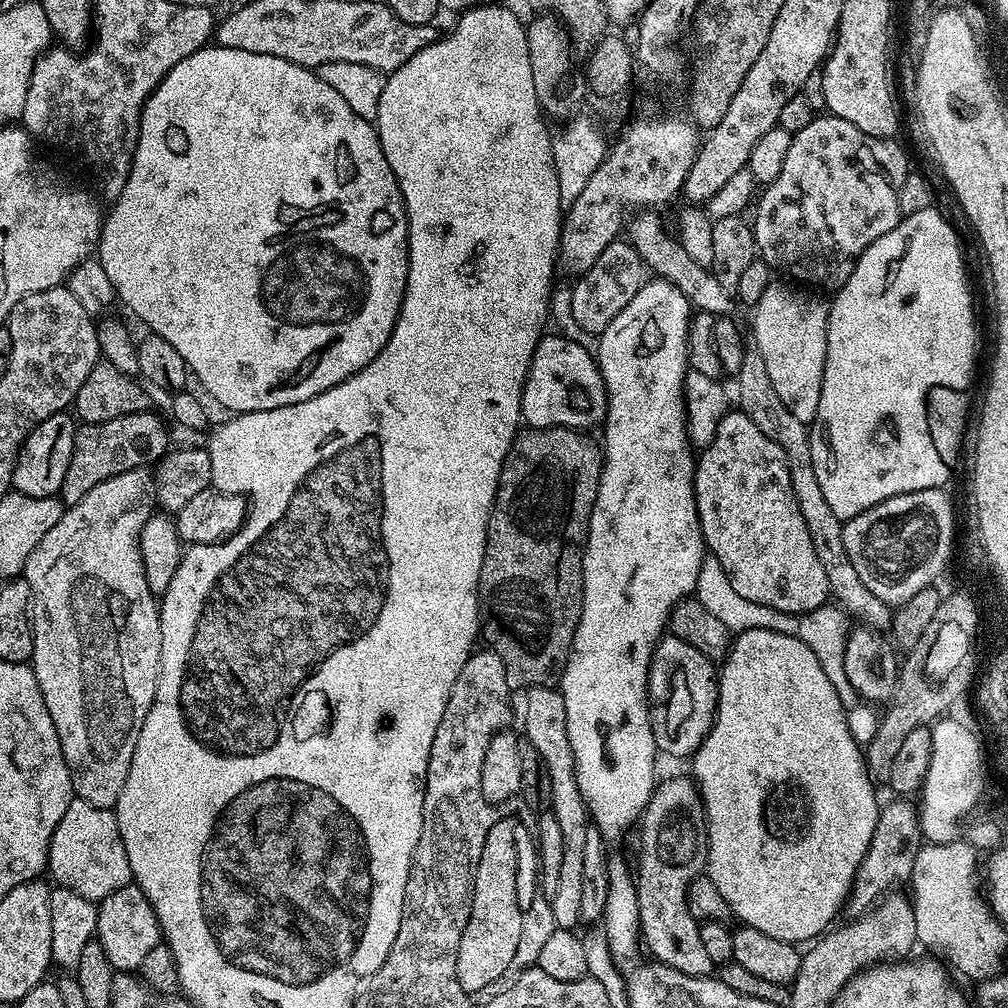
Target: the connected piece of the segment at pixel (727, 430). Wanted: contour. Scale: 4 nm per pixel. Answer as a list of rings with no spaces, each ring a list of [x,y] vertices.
[[[729,410],[718,422],[718,434],[714,434],[714,442],[710,442],[708,448],[699,453],[695,461],[696,466],[696,513],[700,519],[700,528],[704,532],[704,542],[711,559],[718,561],[726,578],[730,578],[730,586],[742,598],[750,602],[758,602],[758,606],[770,606],[779,612],[788,612],[791,616],[798,616],[801,612],[813,612],[825,607],[829,603],[830,593],[826,582],[826,570],[822,570],[822,562],[818,562],[818,554],[814,551],[814,542],[810,542],[810,530],[806,530],[806,518],[802,518],[802,510],[798,506],[798,498],[794,498],[794,486],[790,482],[790,466],[786,462],[786,454],[774,438],[766,438],[754,422],[745,412],[739,410]]]

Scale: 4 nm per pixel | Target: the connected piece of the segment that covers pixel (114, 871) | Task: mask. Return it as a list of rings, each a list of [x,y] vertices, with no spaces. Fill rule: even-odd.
[[[73,798],[70,806],[66,806],[66,814],[62,814],[62,822],[54,830],[48,843],[47,875],[56,879],[55,883],[62,888],[74,890],[74,894],[82,894],[82,898],[93,902],[105,900],[114,890],[122,890],[122,886],[130,883],[126,846],[122,846],[122,834],[118,830],[115,811],[111,808],[90,806],[90,802]]]

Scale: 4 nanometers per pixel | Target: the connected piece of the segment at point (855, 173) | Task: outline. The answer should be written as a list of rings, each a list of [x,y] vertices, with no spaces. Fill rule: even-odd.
[[[820,114],[813,115],[810,126],[806,126],[804,129],[792,133],[790,150],[786,154],[786,163],[783,164],[778,178],[774,178],[774,182],[770,182],[763,191],[759,193],[758,199],[754,204],[754,209],[756,208],[756,220],[753,219],[751,225],[752,233],[756,239],[756,251],[759,259],[765,260],[777,273],[785,272],[786,275],[793,276],[793,278],[788,277],[793,281],[805,280],[806,283],[817,284],[820,288],[838,290],[850,278],[850,274],[856,265],[856,259],[858,259],[871,244],[878,242],[878,238],[882,238],[882,234],[894,230],[894,226],[900,224],[902,217],[900,207],[898,206],[897,185],[894,181],[897,178],[907,176],[910,168],[909,165],[904,165],[908,160],[908,156],[904,153],[902,145],[895,144],[897,142],[895,139],[862,134],[862,130],[858,130],[858,126],[850,126],[850,122],[846,122],[846,118],[838,118],[831,114],[823,115],[824,116],[820,116]]]

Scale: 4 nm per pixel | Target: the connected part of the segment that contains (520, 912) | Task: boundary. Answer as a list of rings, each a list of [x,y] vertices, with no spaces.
[[[501,815],[494,822],[494,826],[490,826],[490,834],[486,834],[486,842],[482,845],[482,858],[478,858],[478,870],[474,874],[474,894],[472,895],[472,916],[466,922],[466,930],[462,934],[462,942],[458,942],[458,962],[456,963],[456,980],[462,986],[462,990],[469,994],[480,992],[483,988],[491,986],[495,980],[503,978],[507,972],[510,972],[512,963],[514,962],[514,950],[518,950],[518,938],[522,938],[522,918],[524,917],[524,908],[522,900],[520,904],[520,840],[530,836],[530,828],[523,824],[520,820],[515,820],[512,816]]]

